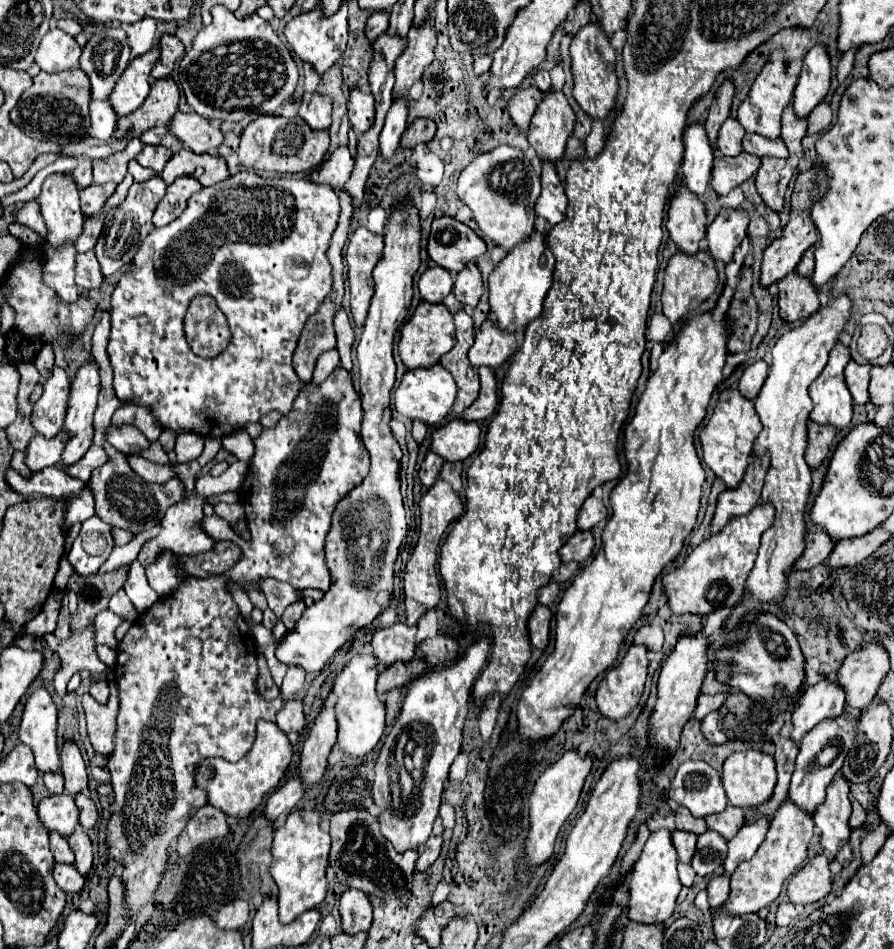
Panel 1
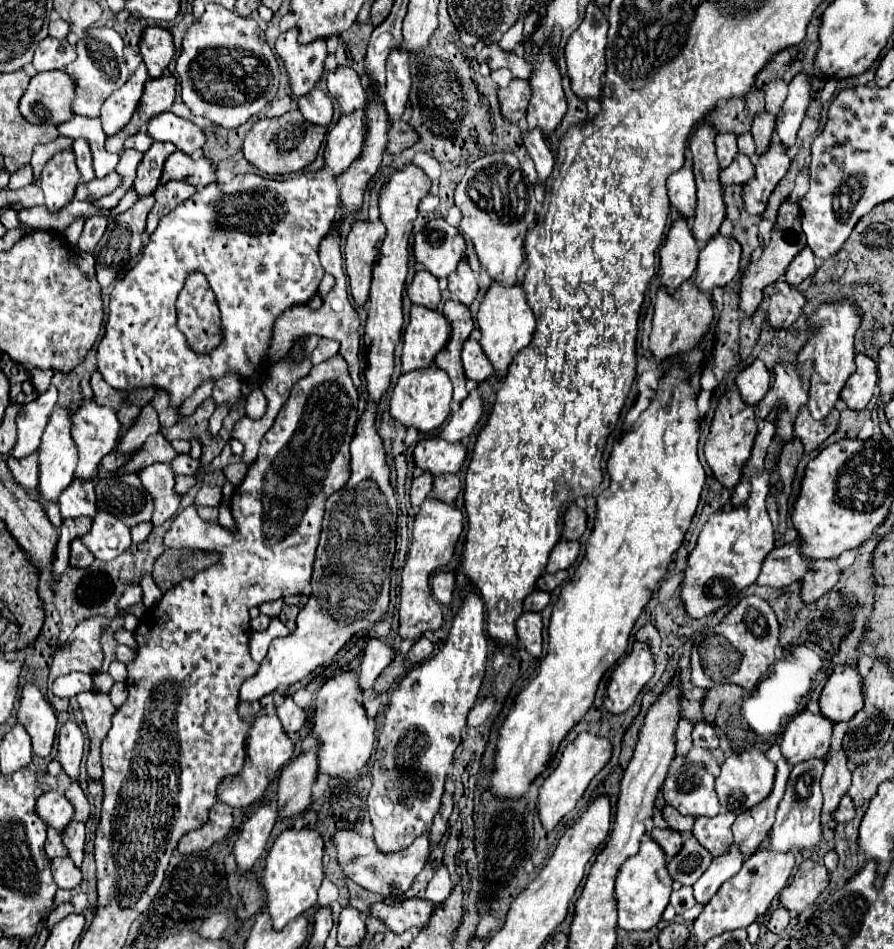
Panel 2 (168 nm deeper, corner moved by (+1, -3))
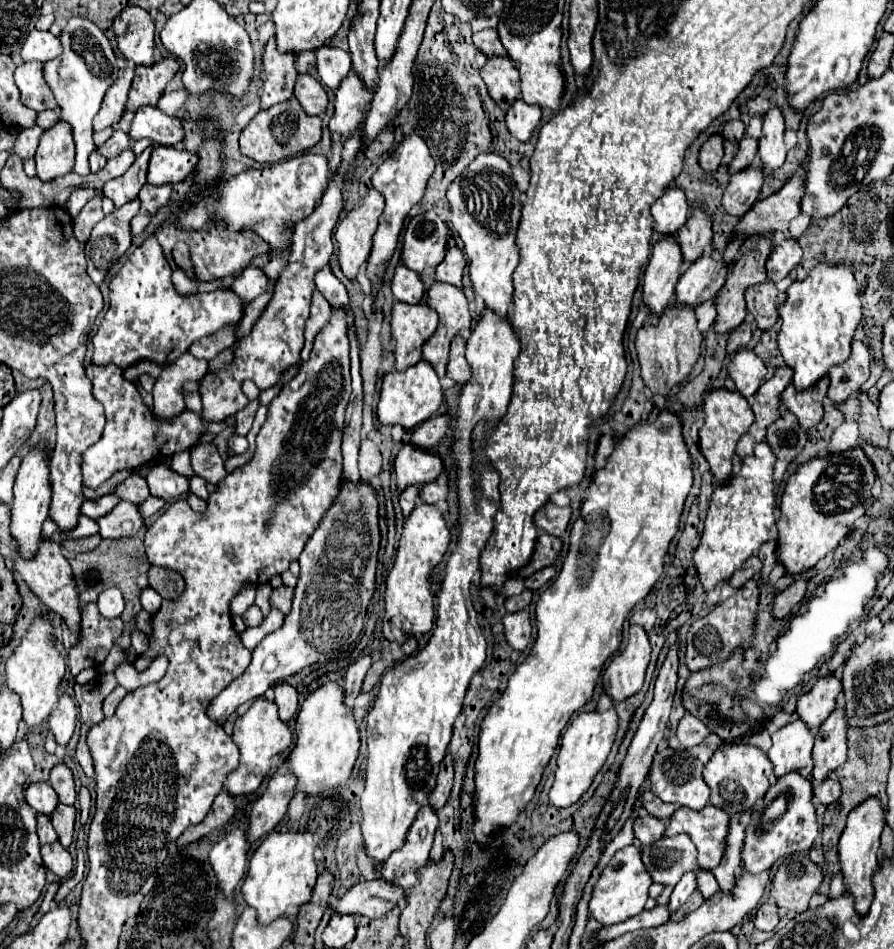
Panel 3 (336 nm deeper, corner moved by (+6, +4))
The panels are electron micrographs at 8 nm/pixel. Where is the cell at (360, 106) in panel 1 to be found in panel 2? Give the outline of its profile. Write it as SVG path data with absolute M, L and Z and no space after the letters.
M339 67L337 71L327 75L329 93L337 99L341 113L349 115L349 111L363 109L367 105L367 93L361 85L359 75L351 67Z

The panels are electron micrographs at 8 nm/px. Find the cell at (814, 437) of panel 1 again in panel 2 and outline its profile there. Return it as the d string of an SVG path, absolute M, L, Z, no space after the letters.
M803 407L795 419L795 435L801 439L805 453L815 451L835 429L839 423L839 411L831 411L831 415L823 421L815 421L809 415L809 409Z

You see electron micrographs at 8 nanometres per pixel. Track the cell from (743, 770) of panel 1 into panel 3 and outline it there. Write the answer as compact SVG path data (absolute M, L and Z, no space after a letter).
M750 744L722 746L720 750L714 752L710 762L704 766L702 774L704 782L710 788L710 804L732 816L754 808L754 804L768 792L772 762L760 748Z

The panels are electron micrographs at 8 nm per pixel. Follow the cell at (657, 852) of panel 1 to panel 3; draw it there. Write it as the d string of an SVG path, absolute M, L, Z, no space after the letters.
M626 846L626 848L618 850L614 854L612 862L600 872L598 882L594 884L592 898L588 902L590 916L594 920L598 920L602 926L618 924L618 922L628 920L630 916L636 916L638 912L644 910L644 904L648 900L650 884L652 884L652 878L644 870L644 864L642 864L638 848L636 846Z

